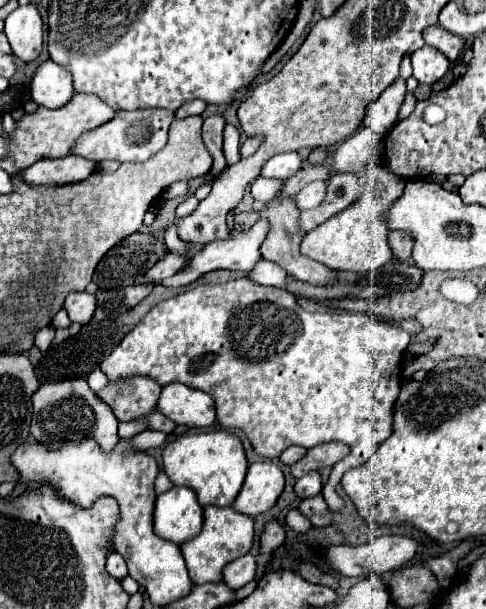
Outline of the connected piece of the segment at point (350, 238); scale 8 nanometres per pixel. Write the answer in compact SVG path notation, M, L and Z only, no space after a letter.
M380 161L378 179L370 179L362 189L360 197L350 207L336 213L334 217L304 235L300 245L302 255L316 259L336 271L376 271L386 261L390 261L392 251L386 241L388 229L384 229L384 223L380 221L380 211L384 211L390 201L398 197L404 181L400 181L400 177L392 177L392 173L388 173L382 165L384 161Z

